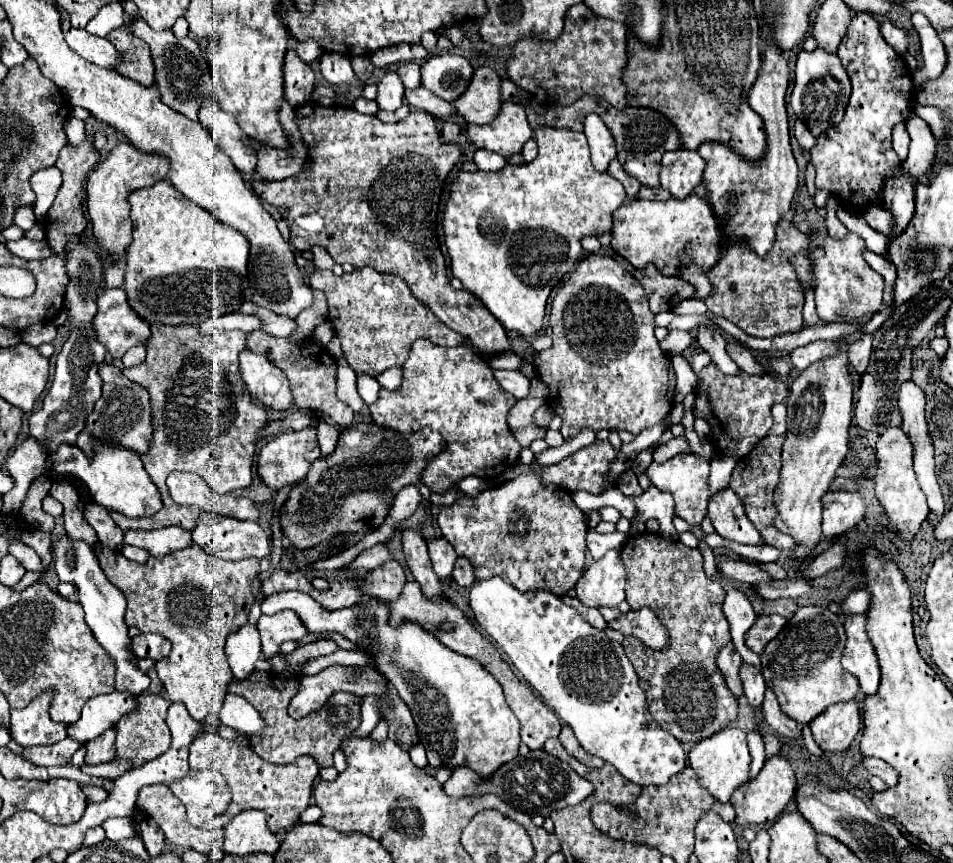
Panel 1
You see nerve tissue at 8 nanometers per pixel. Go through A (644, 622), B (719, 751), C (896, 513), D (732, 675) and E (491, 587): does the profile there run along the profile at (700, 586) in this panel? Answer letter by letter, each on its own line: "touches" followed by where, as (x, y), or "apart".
A: touches (660, 623)
B: touches (709, 737)
C: apart
D: touches (722, 672)
E: touches (660, 724)

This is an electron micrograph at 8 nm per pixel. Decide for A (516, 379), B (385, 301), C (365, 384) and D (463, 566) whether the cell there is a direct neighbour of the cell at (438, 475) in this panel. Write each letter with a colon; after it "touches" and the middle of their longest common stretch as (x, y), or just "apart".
A: touches (502, 387)
B: touches (432, 343)
C: touches (376, 398)
D: apart

